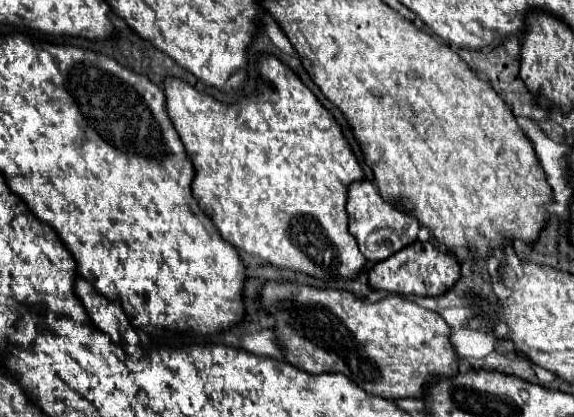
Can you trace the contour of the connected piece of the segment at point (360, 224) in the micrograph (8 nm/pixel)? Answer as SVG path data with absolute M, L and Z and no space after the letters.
M367 178L349 184L345 210L349 214L349 232L355 236L361 254L369 262L383 262L385 258L399 252L403 246L409 246L409 242L417 240L417 218L387 204Z

